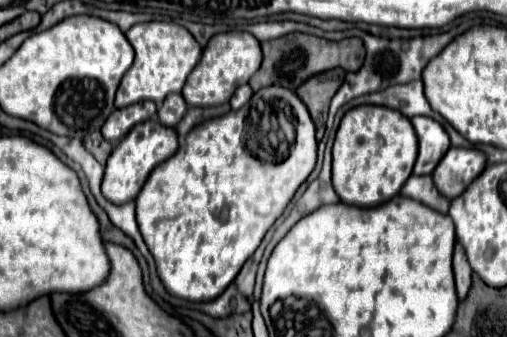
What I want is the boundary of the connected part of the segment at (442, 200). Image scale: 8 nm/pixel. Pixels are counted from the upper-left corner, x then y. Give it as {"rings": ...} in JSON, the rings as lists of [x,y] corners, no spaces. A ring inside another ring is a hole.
{"rings":[[[412,174],[406,180],[400,194],[408,196],[408,198],[414,198],[414,200],[418,200],[418,202],[422,202],[422,204],[426,204],[426,206],[430,206],[430,208],[434,208],[434,210],[438,210],[442,214],[446,214],[448,208],[450,208],[450,200],[436,190],[436,186],[432,182],[432,176],[416,176],[416,174]]]}

